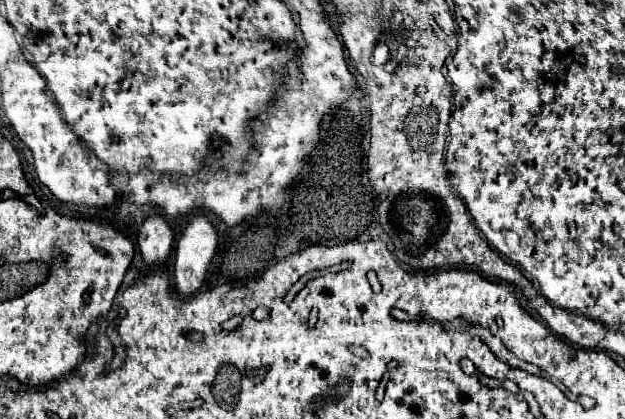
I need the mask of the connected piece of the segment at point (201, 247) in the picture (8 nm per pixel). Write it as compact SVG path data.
M204 215L190 219L176 245L174 261L174 283L182 297L196 293L208 273L208 265L216 253L218 235L212 223Z

